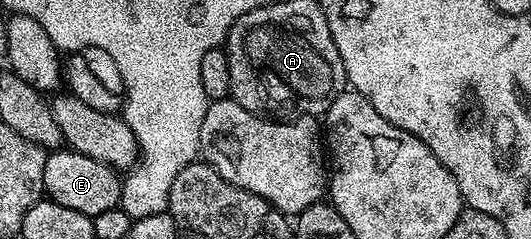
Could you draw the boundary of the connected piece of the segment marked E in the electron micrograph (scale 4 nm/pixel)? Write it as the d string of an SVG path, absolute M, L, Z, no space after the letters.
M68 148L52 151L46 157L43 168L43 184L48 201L63 204L63 208L71 208L75 212L83 212L83 216L91 219L99 216L99 212L120 207L122 181L122 175L107 164L99 164L99 160L91 160L91 156L83 156Z

